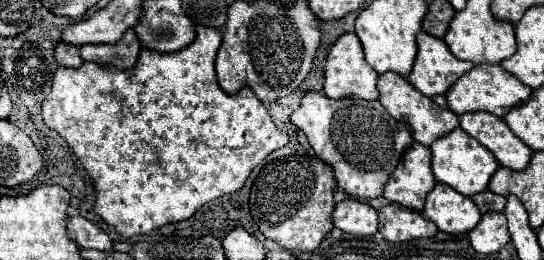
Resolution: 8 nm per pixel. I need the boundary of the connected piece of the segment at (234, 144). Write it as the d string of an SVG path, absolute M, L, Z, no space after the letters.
M196 25L196 39L188 47L184 47L184 49L180 49L176 53L160 53L160 51L152 51L152 49L142 49L140 55L138 55L136 67L126 69L126 71L110 67L110 65L98 65L94 61L84 61L82 67L78 67L78 69L68 69L68 67L58 67L56 69L54 81L52 81L52 89L46 95L46 99L42 101L42 119L44 119L44 123L48 127L56 129L66 139L70 149L82 161L82 165L86 167L88 175L92 177L92 183L94 183L94 189L96 189L96 213L108 225L112 225L120 235L132 237L132 235L148 233L148 231L152 231L156 227L164 227L168 223L176 223L176 221L184 221L184 219L192 217L204 203L242 189L246 179L248 179L248 175L252 173L252 169L264 157L268 157L274 149L280 149L280 147L284 147L288 143L288 139L290 139L288 133L280 131L272 123L272 119L268 115L268 109L254 95L254 91L250 87L242 87L234 95L228 95L226 91L220 89L220 85L216 81L216 73L214 73L214 57L216 57L216 51L218 51L220 43L222 43L222 33L218 29Z

